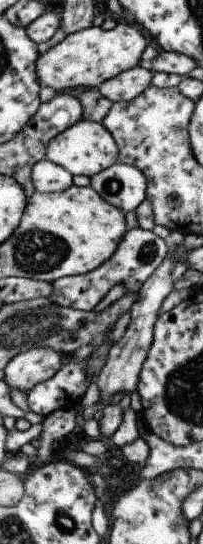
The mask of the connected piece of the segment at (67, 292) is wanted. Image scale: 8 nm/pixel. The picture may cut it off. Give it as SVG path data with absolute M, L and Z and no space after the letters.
M136 226L129 229L121 241L121 245L117 246L114 255L97 270L53 281L54 293L50 299L62 307L92 311L94 307L98 307L102 303L102 299L108 295L108 291L118 283L124 283L127 288L126 294L139 292L150 276L165 262L168 255L169 245L165 238L158 237L152 230Z

